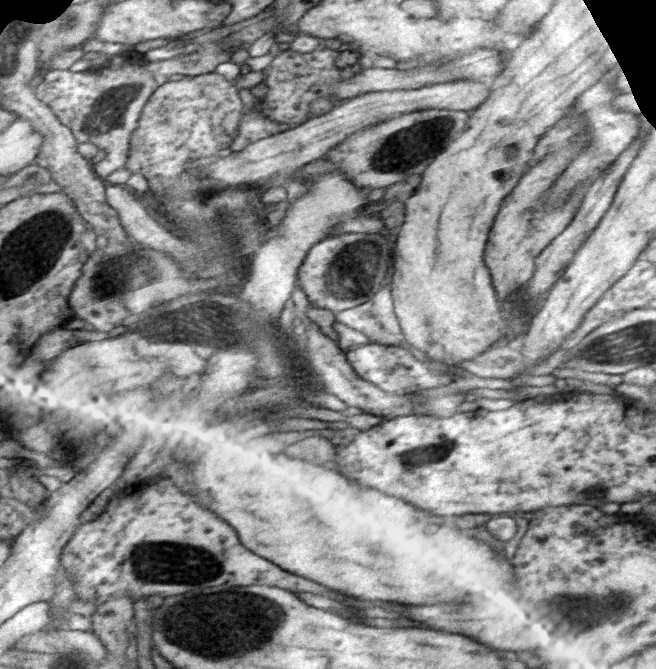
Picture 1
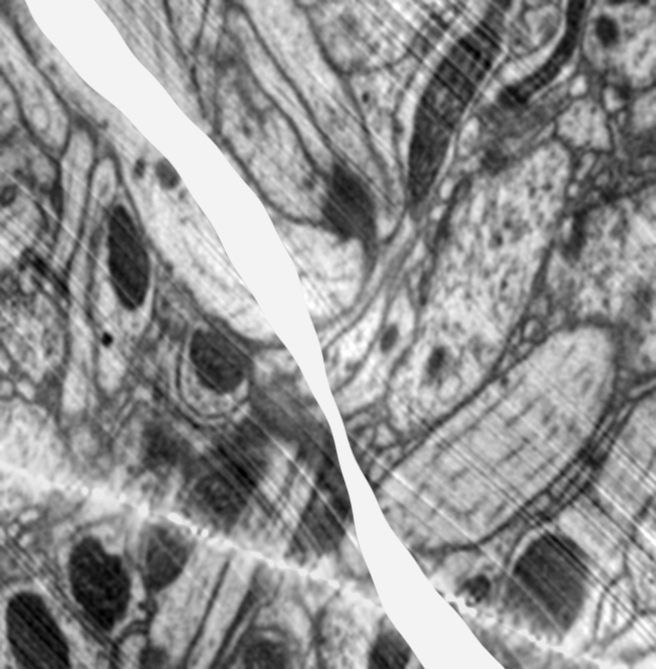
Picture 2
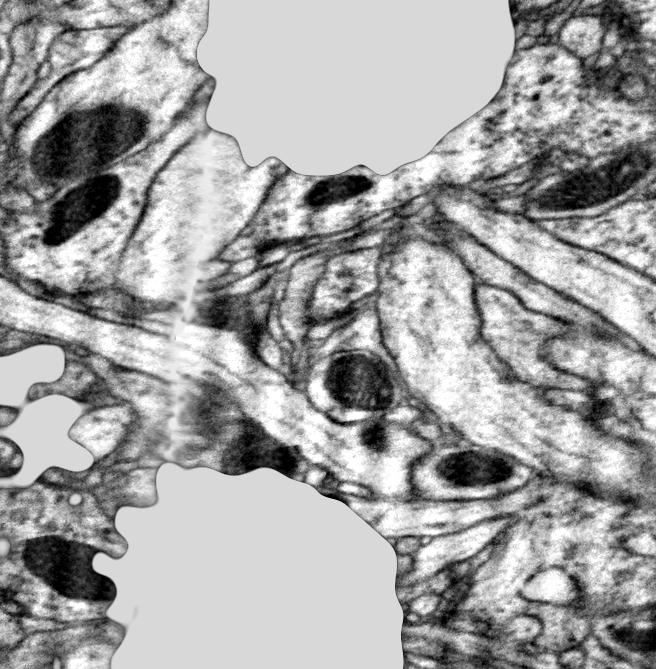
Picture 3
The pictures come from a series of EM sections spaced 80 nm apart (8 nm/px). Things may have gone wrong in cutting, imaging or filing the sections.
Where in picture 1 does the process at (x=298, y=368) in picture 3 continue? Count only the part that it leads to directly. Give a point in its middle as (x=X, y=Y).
(x=338, y=376)

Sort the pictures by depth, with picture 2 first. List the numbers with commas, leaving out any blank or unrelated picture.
2, 1, 3

